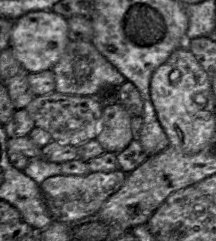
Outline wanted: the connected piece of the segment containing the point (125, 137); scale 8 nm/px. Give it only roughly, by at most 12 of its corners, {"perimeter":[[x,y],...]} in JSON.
{"perimeter":[[119,102],[103,107],[95,139],[119,153],[133,141],[132,115]]}

